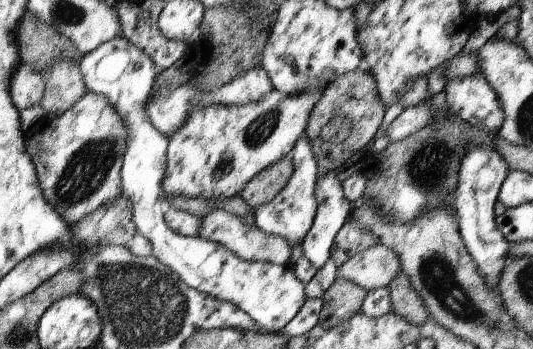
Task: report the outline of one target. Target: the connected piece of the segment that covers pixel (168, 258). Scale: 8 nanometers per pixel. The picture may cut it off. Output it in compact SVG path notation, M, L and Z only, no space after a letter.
M118 35L112 40L101 44L96 50L86 53L80 62L80 69L84 74L84 81L90 93L98 93L107 96L110 104L122 116L123 123L129 128L127 139L127 152L124 164L121 168L122 195L126 195L133 204L133 220L137 226L135 234L142 235L151 244L151 254L157 257L162 264L178 273L182 281L185 281L190 288L208 296L213 296L221 301L231 302L237 305L244 312L257 322L260 330L264 333L280 333L281 330L301 311L306 304L307 290L294 273L290 264L279 265L262 261L245 261L236 256L232 250L214 241L202 237L187 237L174 232L165 221L167 203L164 200L161 182L167 165L167 146L169 138L158 132L147 117L147 104L151 94L151 88L155 81L155 64L150 55L136 46L124 35Z

